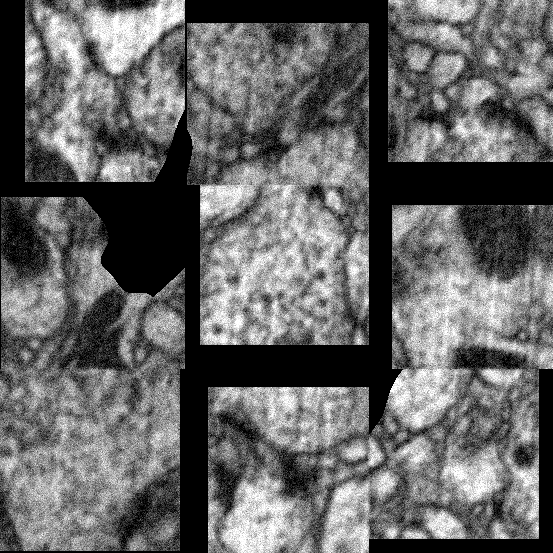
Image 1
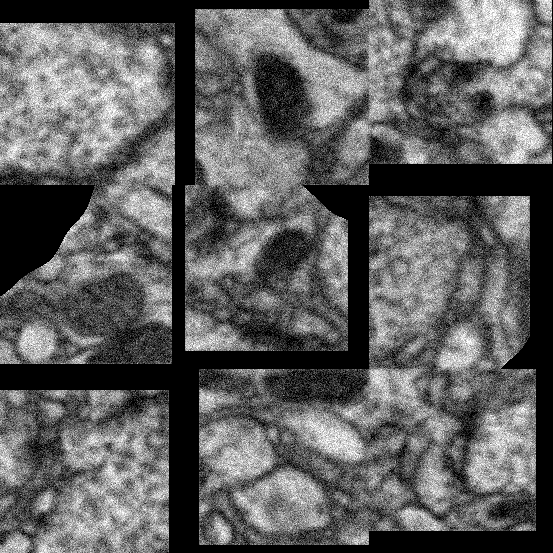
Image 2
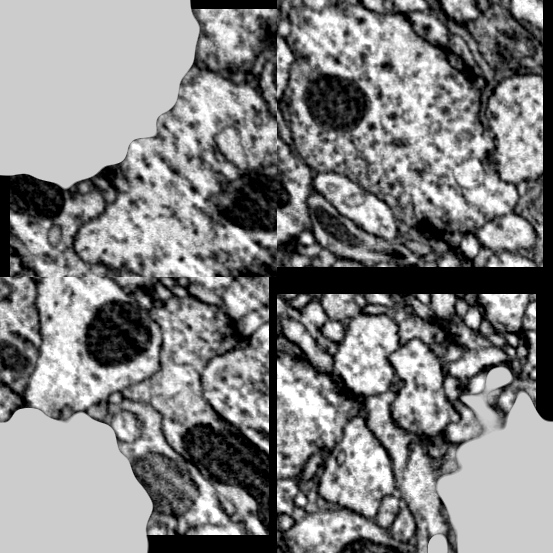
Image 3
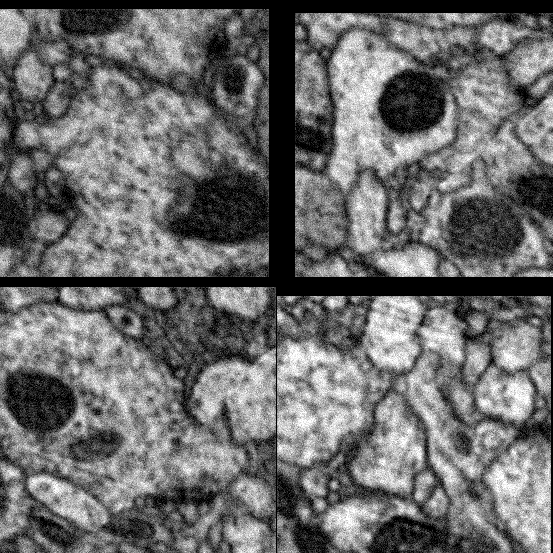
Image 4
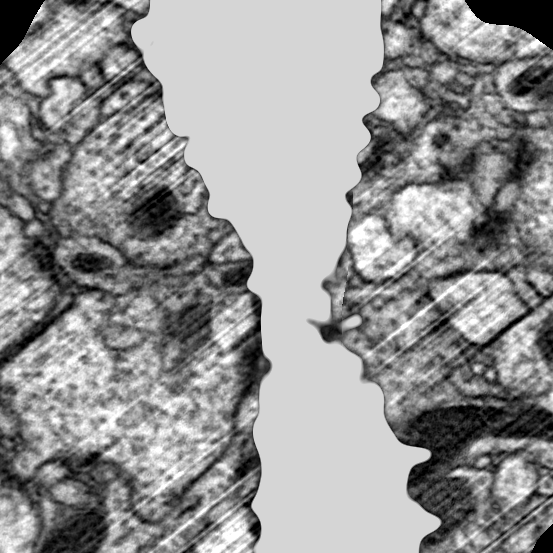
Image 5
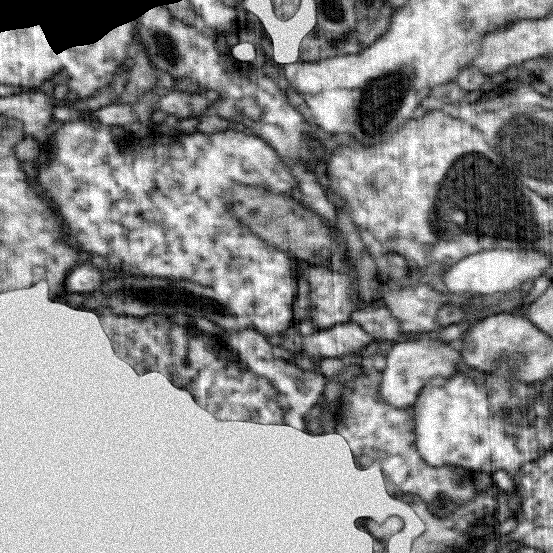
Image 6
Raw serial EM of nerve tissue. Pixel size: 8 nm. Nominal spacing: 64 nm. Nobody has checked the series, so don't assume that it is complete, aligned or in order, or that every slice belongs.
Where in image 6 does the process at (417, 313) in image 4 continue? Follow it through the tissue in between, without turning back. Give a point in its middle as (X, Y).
(411, 364)

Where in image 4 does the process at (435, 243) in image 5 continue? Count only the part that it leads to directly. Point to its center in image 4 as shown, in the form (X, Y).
(444, 332)

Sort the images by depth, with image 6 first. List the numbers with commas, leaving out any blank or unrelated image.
6, 2, 1, 5, 3, 4

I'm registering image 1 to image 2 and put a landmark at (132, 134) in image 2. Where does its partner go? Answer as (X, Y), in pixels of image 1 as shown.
(8, 502)

